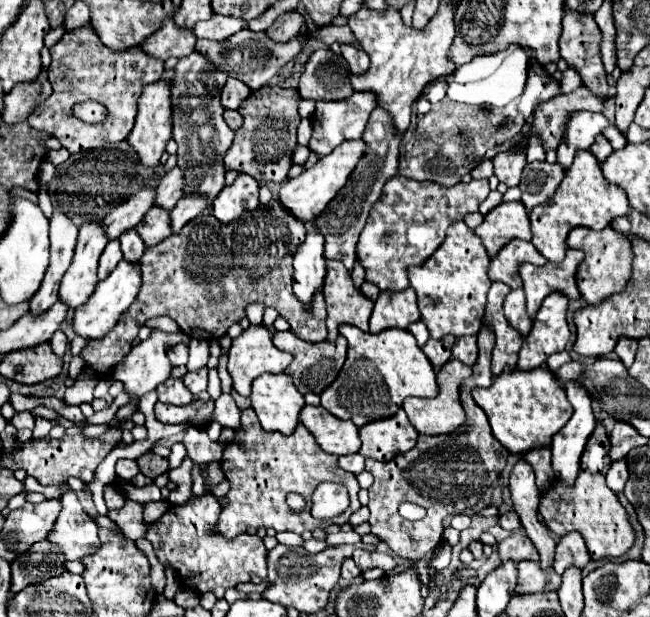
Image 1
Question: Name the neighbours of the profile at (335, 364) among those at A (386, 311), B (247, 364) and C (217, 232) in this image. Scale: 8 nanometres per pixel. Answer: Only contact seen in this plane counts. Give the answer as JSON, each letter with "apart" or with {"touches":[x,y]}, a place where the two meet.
{"A":"apart","B":{"touches":[283,351]},"C":{"touches":[305,340]}}

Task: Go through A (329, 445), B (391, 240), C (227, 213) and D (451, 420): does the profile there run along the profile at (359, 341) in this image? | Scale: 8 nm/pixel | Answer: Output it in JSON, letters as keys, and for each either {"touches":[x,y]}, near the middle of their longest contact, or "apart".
{"A":{"touches":[338,417]},"B":"apart","C":"apart","D":{"touches":[421,396]}}

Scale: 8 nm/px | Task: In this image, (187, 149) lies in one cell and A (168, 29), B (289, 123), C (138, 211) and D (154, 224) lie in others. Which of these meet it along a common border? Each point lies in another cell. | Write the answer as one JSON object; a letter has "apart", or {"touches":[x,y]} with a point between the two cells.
{"A":{"touches":[186,55]},"B":{"touches":[227,150]},"C":"apart","D":"apart"}

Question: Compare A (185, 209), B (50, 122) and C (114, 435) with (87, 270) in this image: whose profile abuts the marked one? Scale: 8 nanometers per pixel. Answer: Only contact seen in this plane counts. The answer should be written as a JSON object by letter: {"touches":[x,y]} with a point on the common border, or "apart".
{"A":"apart","B":"apart","C":"apart"}

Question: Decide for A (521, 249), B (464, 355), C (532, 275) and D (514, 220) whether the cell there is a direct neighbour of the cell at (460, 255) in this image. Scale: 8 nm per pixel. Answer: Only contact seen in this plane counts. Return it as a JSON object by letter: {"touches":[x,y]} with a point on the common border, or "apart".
{"A":{"touches":[488,269]},"B":{"touches":[466,335]},"C":"apart","D":{"touches":[482,242]}}

